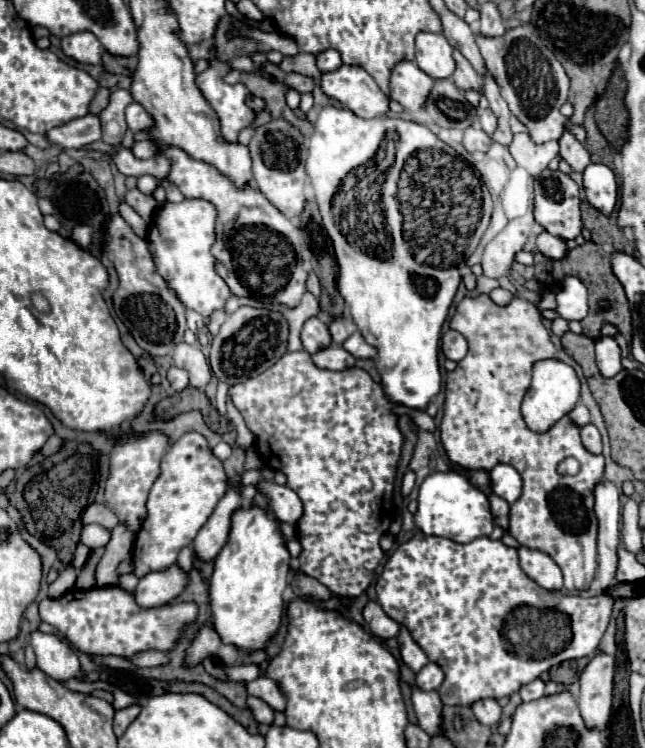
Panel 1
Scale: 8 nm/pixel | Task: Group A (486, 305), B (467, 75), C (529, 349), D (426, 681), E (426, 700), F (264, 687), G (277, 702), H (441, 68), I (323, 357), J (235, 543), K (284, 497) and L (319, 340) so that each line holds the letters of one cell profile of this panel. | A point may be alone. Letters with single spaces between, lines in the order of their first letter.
A C
B
D
E
F G
H
I
J
K
L

